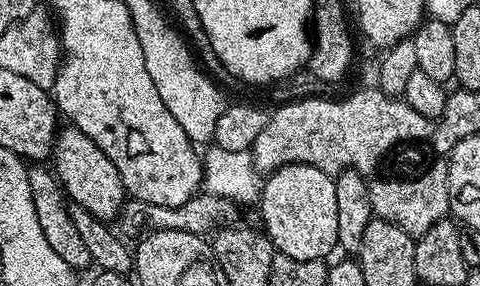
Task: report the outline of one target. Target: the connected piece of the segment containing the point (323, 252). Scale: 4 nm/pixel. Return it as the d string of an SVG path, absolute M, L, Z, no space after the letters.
M288 164L260 185L260 208L263 231L280 255L325 260L328 252L337 248L335 179L330 173L306 164Z

